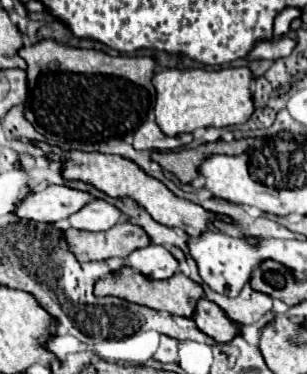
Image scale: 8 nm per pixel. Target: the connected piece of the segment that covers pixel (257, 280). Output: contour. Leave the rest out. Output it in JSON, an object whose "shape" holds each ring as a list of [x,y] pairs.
{"shape":[[[255,270],[255,272],[251,274],[249,284],[251,284],[251,288],[253,288],[253,290],[263,292],[263,294],[269,294],[271,298],[275,298],[275,292],[277,292],[277,290],[275,290],[273,286],[269,286],[269,284],[263,280],[263,272],[261,272],[261,270]]]}

